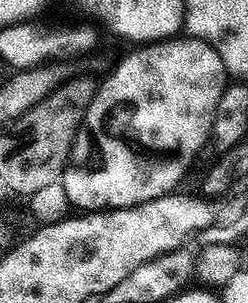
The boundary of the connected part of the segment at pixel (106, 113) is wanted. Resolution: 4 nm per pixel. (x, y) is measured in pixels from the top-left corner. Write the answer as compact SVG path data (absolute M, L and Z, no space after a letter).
M178 35L168 41L151 41L138 44L109 74L100 78L95 99L91 99L91 107L87 107L85 123L77 132L73 141L73 150L69 153L69 163L61 175L60 182L65 185L67 199L70 206L77 211L104 211L110 209L129 209L133 205L142 205L148 201L157 201L161 197L168 197L173 189L185 177L185 172L193 165L193 160L201 153L201 148L211 141L215 107L219 107L219 95L223 95L227 84L227 74L223 59L205 41L188 35Z

